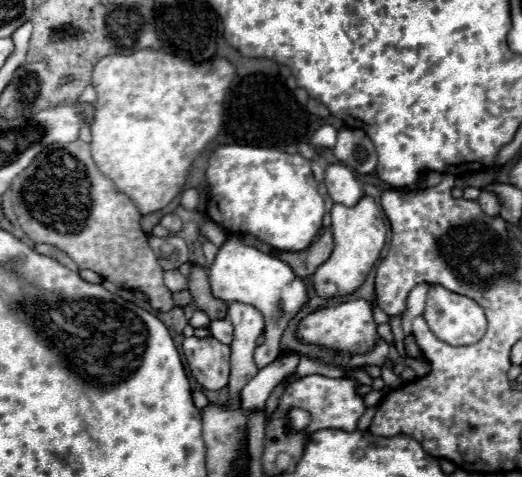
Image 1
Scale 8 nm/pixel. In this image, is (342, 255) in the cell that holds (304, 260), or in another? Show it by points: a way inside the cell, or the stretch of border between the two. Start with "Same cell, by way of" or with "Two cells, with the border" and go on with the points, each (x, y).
Two cells, with the border (309, 280), (311, 276), (318, 270), (318, 267), (320, 267), (322, 263), (325, 263), (332, 254), (333, 235), (331, 227)

